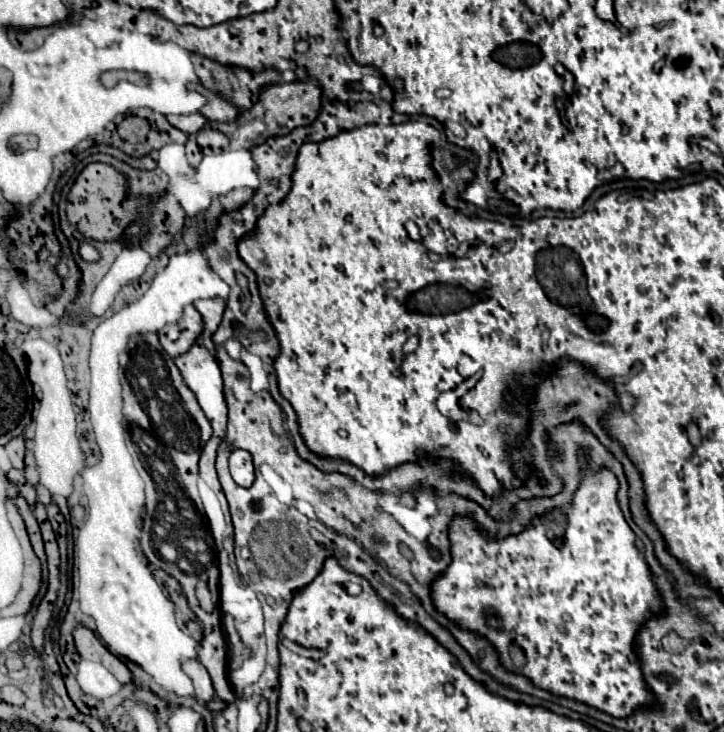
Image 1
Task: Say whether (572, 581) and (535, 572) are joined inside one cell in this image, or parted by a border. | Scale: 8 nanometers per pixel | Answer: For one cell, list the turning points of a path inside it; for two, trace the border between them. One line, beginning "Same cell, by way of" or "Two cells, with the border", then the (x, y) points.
Same cell, by way of (544, 578)

